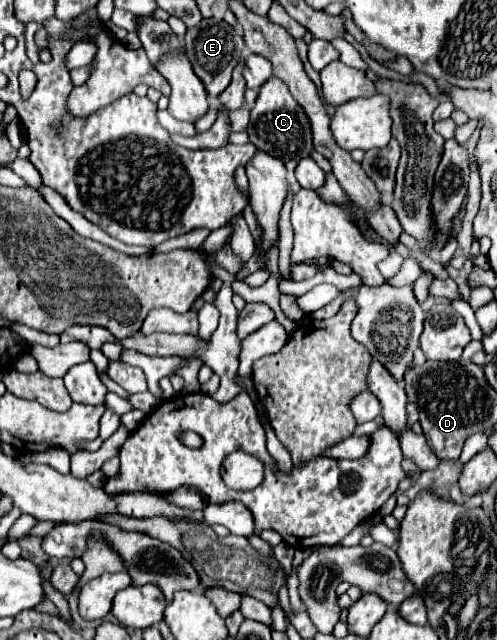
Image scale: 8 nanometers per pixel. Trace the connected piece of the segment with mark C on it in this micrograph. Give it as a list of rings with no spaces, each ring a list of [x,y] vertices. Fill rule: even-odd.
[[[272,76],[272,78],[268,78],[266,84],[262,84],[256,104],[252,108],[248,136],[256,148],[260,148],[284,162],[288,162],[292,158],[300,160],[304,156],[310,156],[310,150],[312,150],[310,122],[306,118],[304,110],[300,108],[300,104],[288,92],[288,86],[280,78]]]

